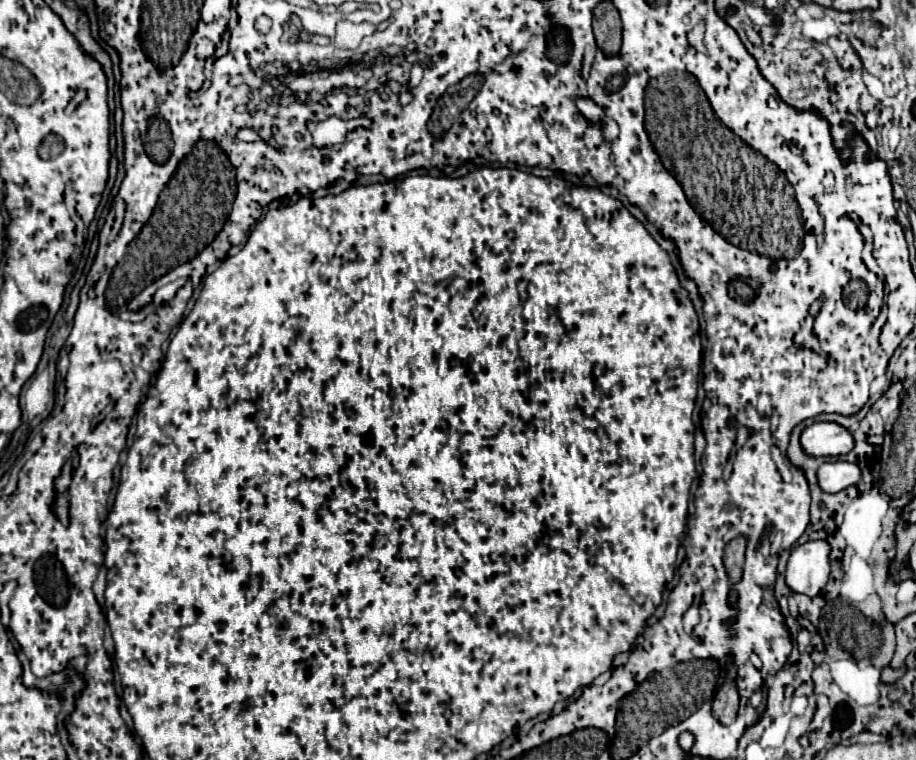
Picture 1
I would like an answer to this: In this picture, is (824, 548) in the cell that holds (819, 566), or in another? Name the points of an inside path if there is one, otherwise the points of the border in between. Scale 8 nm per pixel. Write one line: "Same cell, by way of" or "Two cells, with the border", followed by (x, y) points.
Same cell, by way of (820, 557)

